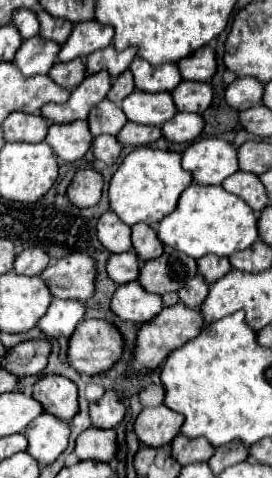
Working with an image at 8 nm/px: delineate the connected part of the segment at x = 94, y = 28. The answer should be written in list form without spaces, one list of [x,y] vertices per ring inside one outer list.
[[[95,20],[75,24],[67,42],[61,46],[57,54],[57,62],[69,62],[73,58],[87,58],[95,50],[103,50],[111,44],[113,28],[103,26]]]

